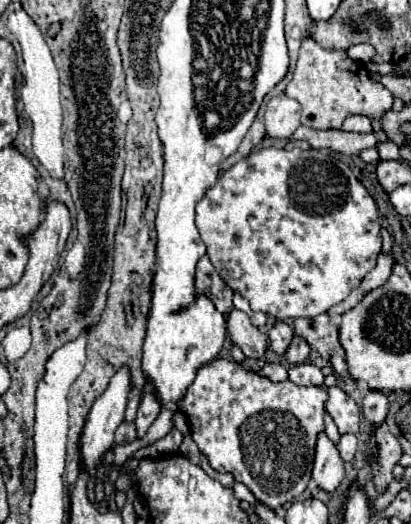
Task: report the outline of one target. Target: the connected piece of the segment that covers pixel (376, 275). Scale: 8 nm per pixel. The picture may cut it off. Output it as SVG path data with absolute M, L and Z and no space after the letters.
M382 252L382 254L378 256L376 268L370 270L370 272L364 276L364 280L360 282L360 286L354 288L354 290L348 294L346 300L342 300L342 302L336 304L334 308L330 308L328 314L344 314L344 312L348 312L348 310L352 310L370 290L382 286L382 284L390 278L392 266L394 266L394 254L392 254L392 252L388 252L388 254Z

